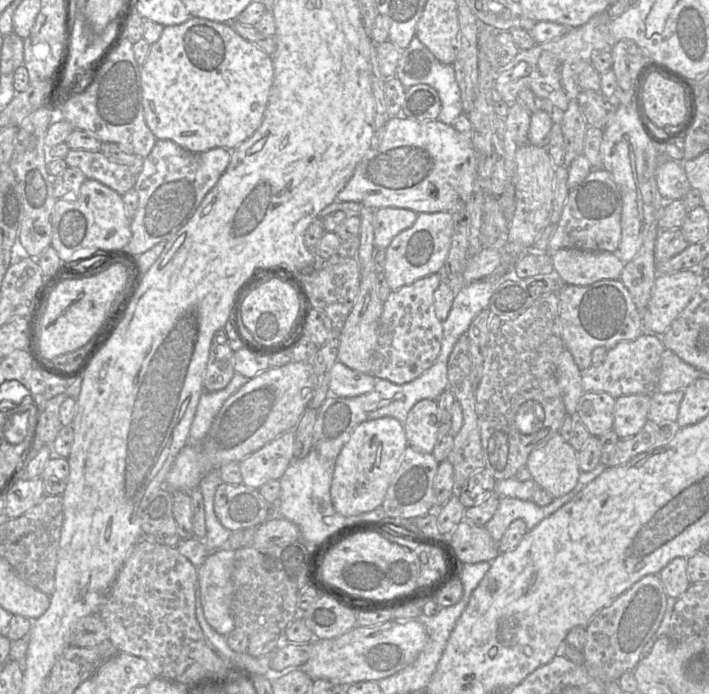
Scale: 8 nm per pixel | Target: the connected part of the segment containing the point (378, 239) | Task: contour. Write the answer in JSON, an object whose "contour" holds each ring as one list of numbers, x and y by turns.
{"contour":[[385,207,375,210,374,243,377,249,386,249,401,231,410,228,417,213,405,208]]}

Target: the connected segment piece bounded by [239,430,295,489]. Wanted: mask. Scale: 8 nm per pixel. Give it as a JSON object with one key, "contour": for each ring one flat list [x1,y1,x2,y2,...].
{"contour":[[287,431,240,461,242,484,259,489,270,480,280,480,294,460,295,432]]}

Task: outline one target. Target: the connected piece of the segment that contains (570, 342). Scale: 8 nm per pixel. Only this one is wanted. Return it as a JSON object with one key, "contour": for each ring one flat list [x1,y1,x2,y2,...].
{"contour":[[603,279,588,286,564,285,558,291,559,318,562,324,562,340,565,348,572,354,581,371,592,365,592,352,596,347,611,349,619,342,631,341,644,333,642,312,620,279]]}

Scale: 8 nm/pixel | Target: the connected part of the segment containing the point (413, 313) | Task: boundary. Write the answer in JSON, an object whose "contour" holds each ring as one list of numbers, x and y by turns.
{"contour":[[440,273,420,278,412,284,391,291,383,302,372,367,375,378,404,384,419,377,434,364,443,339,442,321,435,313,434,292,443,281]]}

